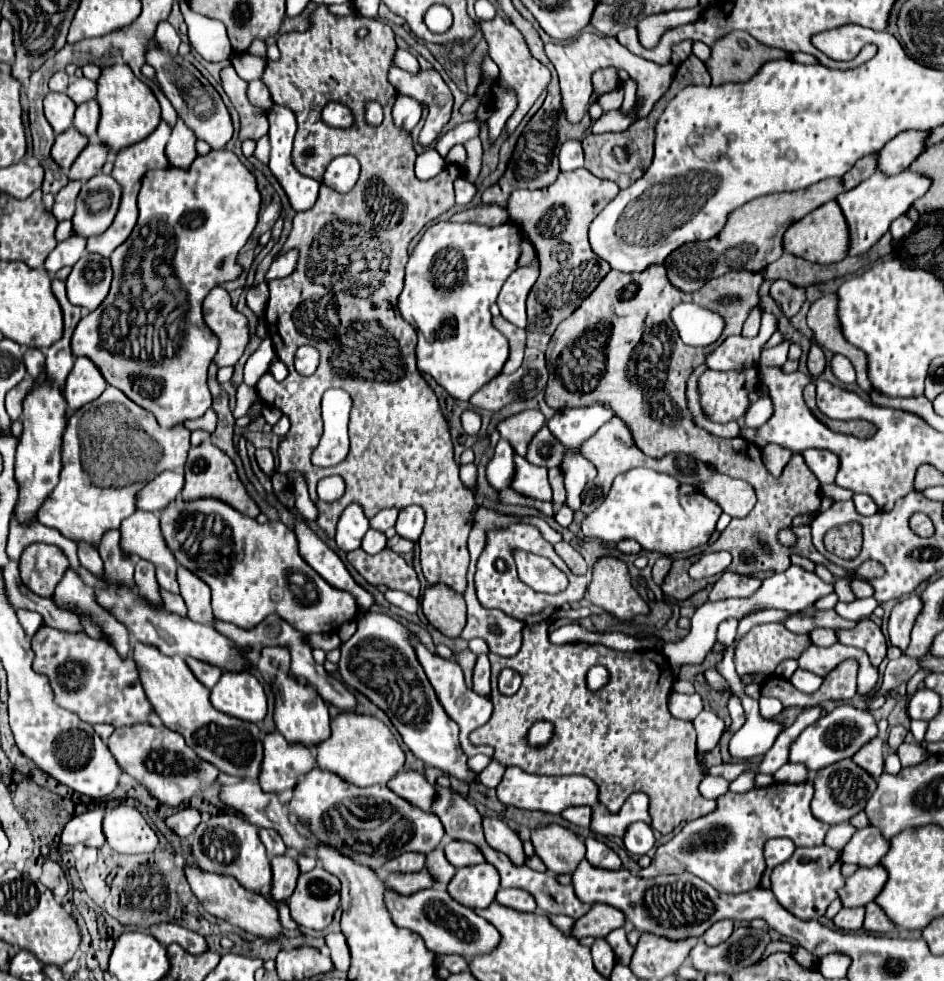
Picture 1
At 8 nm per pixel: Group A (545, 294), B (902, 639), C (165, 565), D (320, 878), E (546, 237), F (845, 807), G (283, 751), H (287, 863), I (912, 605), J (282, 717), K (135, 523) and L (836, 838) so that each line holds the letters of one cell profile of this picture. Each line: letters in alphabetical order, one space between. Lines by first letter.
A E
B I
C K
D
F
G
H
J
L

